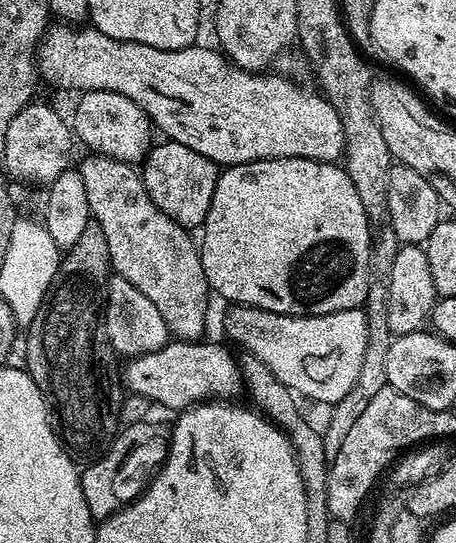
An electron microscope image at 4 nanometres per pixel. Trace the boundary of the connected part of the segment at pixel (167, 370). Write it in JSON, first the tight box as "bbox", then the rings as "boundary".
{"bbox":[123,339,243,410],"boundary":[[[174,339],[154,353],[143,354],[126,359],[123,364],[123,384],[132,395],[142,396],[153,401],[154,405],[165,408],[184,410],[194,402],[209,402],[214,398],[233,398],[237,391],[242,391],[243,381],[237,366],[237,356],[221,344],[205,344],[191,340]]]}

